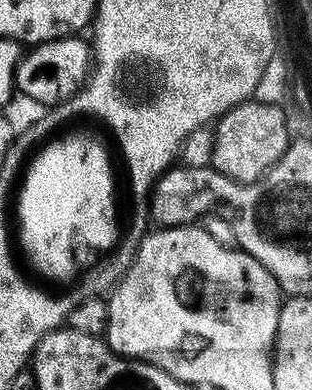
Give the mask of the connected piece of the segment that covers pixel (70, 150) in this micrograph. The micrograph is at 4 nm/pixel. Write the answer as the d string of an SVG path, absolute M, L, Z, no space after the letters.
M67 133L61 134L60 139L48 143L32 159L32 164L24 171L24 180L20 183L20 196L16 199L16 223L20 226L20 243L26 254L32 258L36 271L48 279L72 279L81 274L80 263L88 263L100 247L108 247L112 243L112 175L108 175L108 159L104 159L104 151L92 143L92 139L72 139Z

